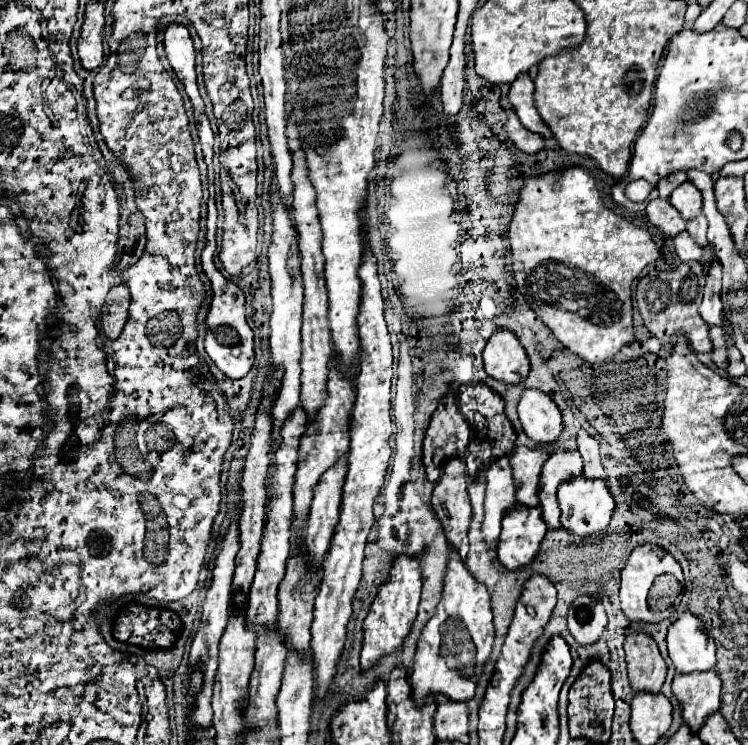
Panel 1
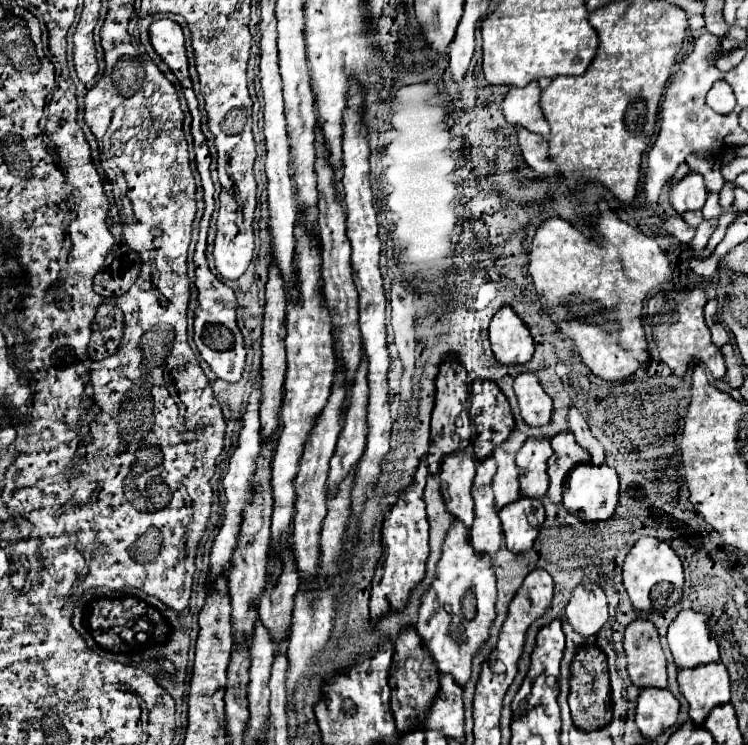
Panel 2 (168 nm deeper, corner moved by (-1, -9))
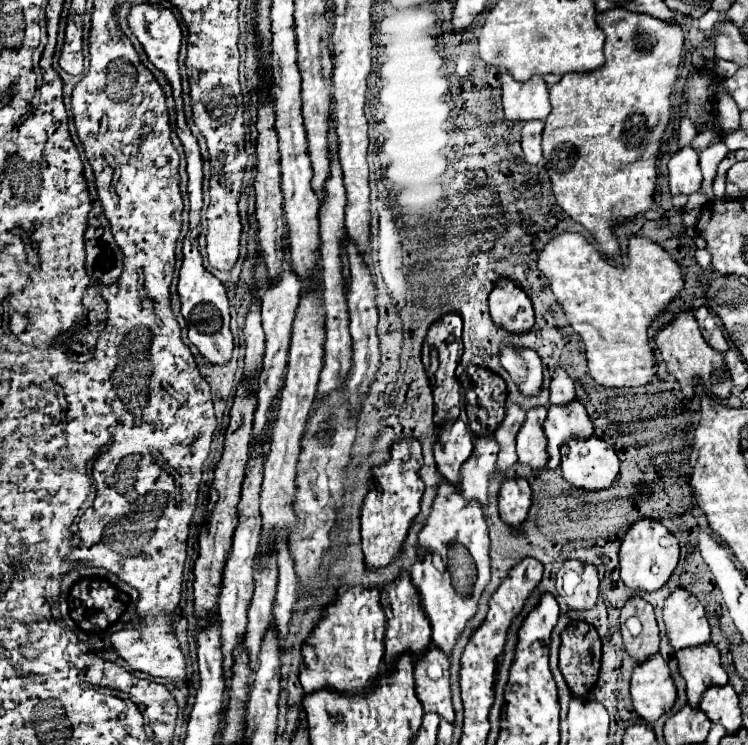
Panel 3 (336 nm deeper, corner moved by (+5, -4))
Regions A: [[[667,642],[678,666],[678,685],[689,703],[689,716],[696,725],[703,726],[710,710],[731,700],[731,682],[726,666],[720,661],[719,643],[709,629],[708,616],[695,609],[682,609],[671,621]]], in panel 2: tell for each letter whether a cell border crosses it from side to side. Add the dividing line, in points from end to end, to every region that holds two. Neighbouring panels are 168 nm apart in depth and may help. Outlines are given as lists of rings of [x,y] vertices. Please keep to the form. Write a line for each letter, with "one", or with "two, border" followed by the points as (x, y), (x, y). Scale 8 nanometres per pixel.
A: two, border (719, 661), (698, 664), (692, 668), (679, 669)

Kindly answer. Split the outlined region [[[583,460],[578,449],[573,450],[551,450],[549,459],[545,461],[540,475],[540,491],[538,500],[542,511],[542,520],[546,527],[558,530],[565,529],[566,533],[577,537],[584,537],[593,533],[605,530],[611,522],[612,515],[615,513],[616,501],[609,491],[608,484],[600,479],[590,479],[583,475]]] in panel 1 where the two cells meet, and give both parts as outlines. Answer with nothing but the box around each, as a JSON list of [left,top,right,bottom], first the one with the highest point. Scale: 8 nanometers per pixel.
[[538,449,583,530],[557,475,616,537]]

